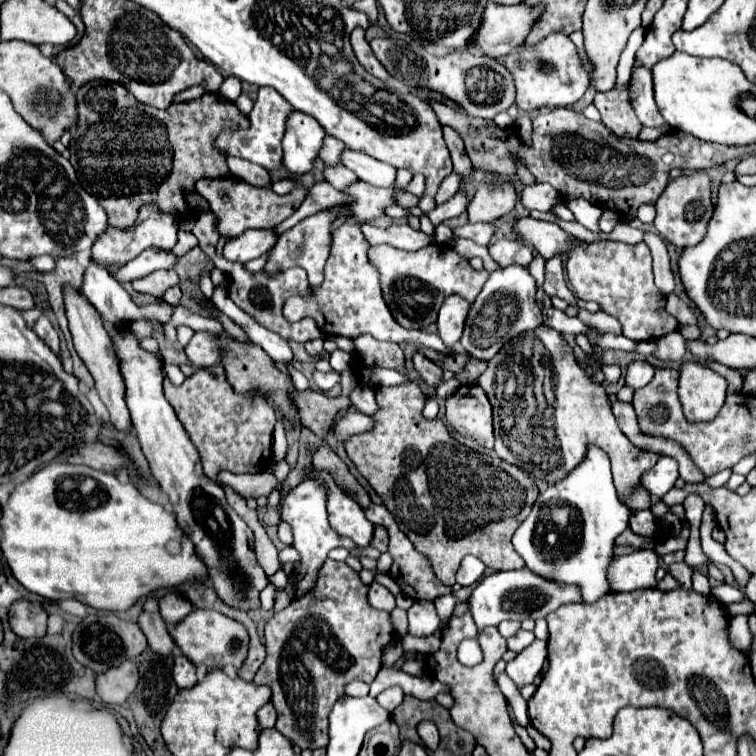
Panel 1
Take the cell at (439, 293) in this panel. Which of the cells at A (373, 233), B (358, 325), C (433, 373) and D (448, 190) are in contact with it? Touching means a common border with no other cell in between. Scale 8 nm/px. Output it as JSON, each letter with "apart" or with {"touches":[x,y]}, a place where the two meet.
{"A":{"touches":[402,248]},"B":{"touches":[385,299]},"C":"apart","D":"apart"}

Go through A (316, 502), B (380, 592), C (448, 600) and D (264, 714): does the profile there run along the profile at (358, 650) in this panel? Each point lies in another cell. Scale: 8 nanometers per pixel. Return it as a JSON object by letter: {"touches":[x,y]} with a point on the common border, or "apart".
{"A":{"touches":[315,583]},"B":{"touches":[371,605]},"C":"apart","D":{"touches":[276,713]}}

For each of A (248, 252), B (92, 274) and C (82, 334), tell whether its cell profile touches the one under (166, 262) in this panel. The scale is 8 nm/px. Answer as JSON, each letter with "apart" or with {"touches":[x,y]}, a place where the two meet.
{"A":"apart","B":{"touches":[113,277]},"C":"apart"}

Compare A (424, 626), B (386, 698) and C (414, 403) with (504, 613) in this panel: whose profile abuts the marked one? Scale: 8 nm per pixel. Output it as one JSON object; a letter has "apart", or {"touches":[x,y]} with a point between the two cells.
{"A":"apart","B":"apart","C":{"touches":[506,570]}}

